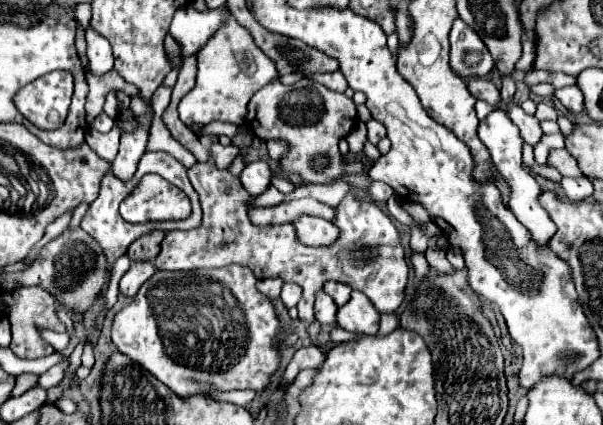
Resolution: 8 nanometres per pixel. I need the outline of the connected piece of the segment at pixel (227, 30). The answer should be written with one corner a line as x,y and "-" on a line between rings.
227,19
215,35
207,41
207,47
197,53
197,85
181,99
179,103
179,117
187,127
193,125
207,125
213,121
225,121
233,125
245,125
247,115
247,103
253,97
255,91
259,91
265,83
279,79
285,85
294,85
302,78
309,78
325,85
328,89
336,92
345,92
348,87
347,80
340,70
333,73
307,73
295,71
285,76
279,76
275,71
275,63
259,51
255,41
251,39
249,31
235,23
235,19

